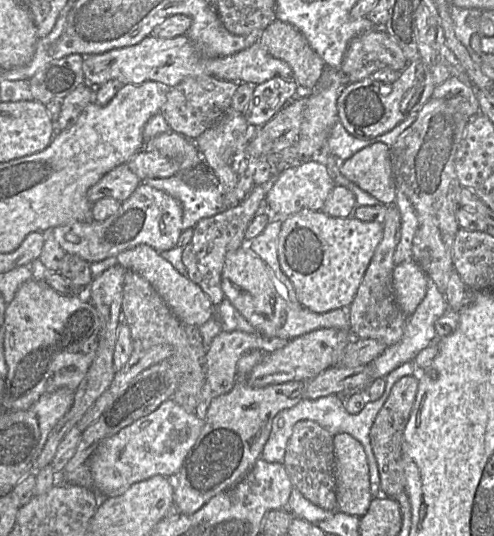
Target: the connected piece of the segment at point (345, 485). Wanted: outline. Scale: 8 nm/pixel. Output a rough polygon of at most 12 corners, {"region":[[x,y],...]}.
{"region":[[333,436],[337,509],[361,518],[372,500],[367,457]]}

